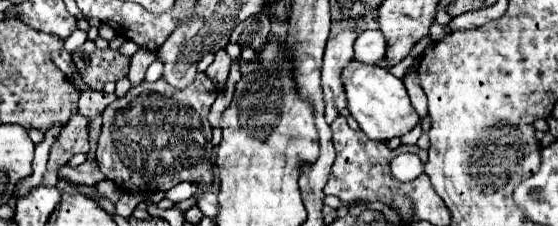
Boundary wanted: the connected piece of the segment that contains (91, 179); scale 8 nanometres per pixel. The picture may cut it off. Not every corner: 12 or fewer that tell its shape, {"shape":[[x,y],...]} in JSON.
{"shape":[[92,157],[74,169],[64,165],[58,171],[80,185],[96,185],[106,179]]}

